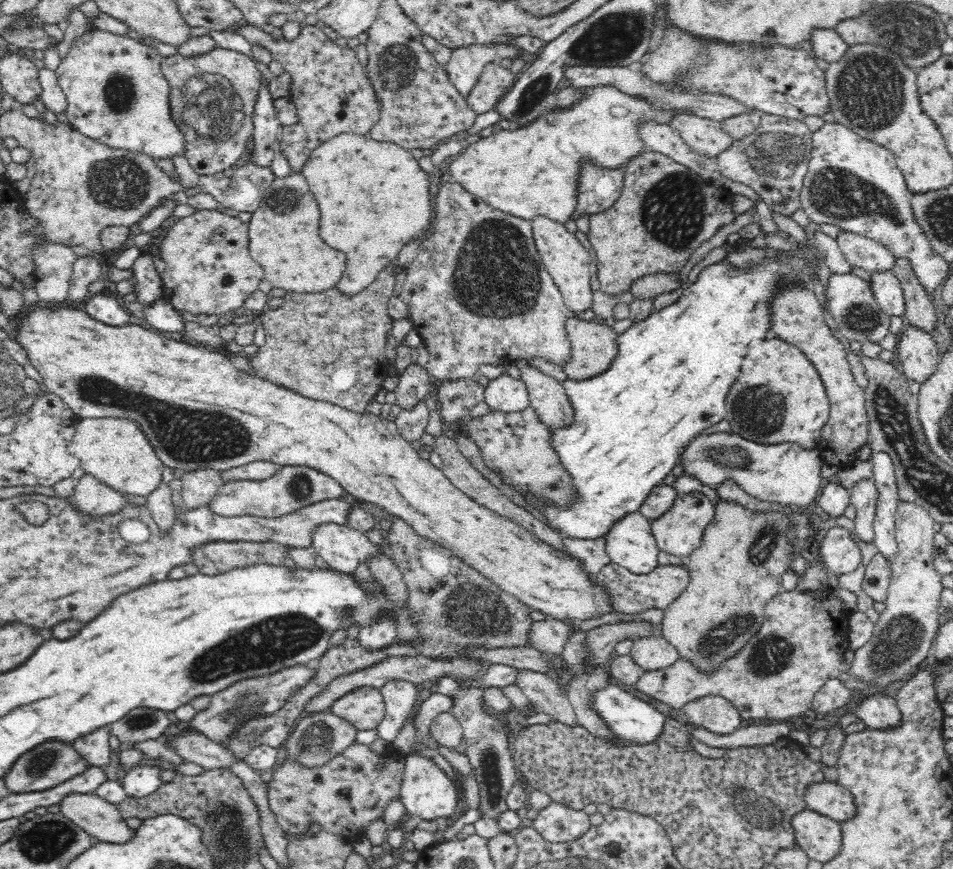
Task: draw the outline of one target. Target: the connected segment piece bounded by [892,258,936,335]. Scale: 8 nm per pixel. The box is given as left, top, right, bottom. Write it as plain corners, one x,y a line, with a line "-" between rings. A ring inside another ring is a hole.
897,258
892,272
894,276
898,277
903,288
906,307
905,325
922,329
928,335
932,334
936,326
934,305
932,305
932,301
928,298
926,289
918,283
910,263
906,263
906,259

